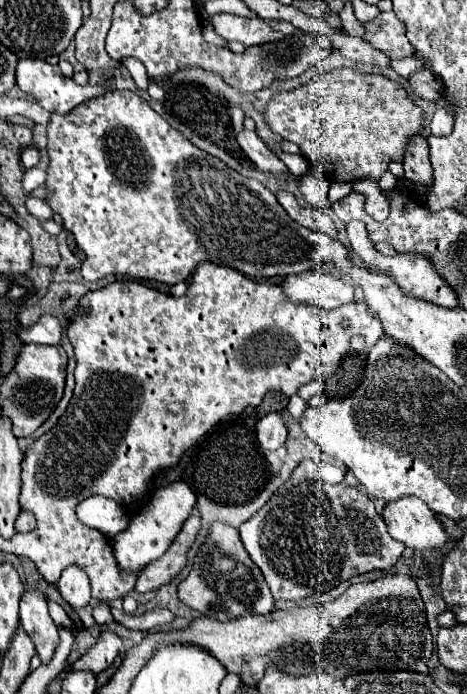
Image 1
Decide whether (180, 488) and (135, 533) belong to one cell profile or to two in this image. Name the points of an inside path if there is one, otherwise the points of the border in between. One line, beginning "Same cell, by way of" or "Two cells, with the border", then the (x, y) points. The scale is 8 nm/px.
Same cell, by way of (155, 511), (149, 523)

